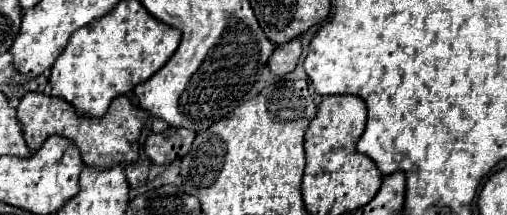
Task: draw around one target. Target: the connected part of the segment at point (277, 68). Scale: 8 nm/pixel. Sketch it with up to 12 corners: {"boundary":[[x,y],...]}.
{"boundary":[[299,39],[279,45],[271,55],[269,69],[283,77],[295,69],[303,53]]}

